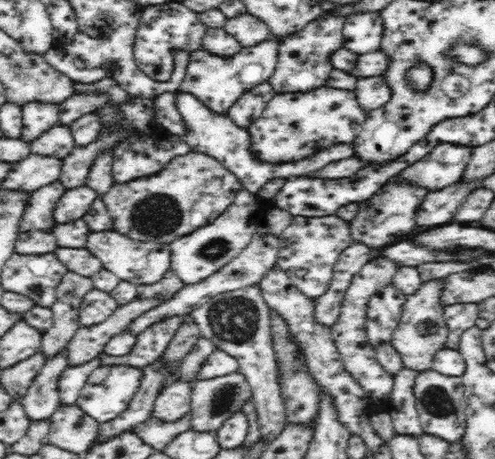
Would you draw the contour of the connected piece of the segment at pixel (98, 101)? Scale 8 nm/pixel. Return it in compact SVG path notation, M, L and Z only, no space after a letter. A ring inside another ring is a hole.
M74 94L60 106L60 122L58 125L70 127L70 124L81 118L81 115L95 113L104 108L106 104L114 104L111 98L106 94Z

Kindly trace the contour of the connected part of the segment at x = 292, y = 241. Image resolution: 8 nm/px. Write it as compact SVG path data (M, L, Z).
M335 214L321 217L292 217L279 240L277 265L288 275L292 284L310 299L328 290L339 254L352 244L349 224Z

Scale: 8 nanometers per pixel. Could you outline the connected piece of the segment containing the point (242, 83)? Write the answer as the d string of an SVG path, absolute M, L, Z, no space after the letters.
M273 37L254 46L242 47L234 56L216 56L200 48L190 52L190 60L179 92L186 92L198 98L212 113L227 115L228 110L254 86L269 80L275 71L280 37Z

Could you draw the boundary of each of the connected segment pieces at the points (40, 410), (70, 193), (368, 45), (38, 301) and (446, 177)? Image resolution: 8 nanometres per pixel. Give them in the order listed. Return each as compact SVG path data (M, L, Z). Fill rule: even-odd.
M64 348L54 358L47 359L27 393L20 398L19 403L31 421L49 419L61 405L58 380L68 366L67 348Z
M88 185L67 190L56 203L52 217L57 223L66 223L83 216L100 194Z
M358 12L350 15L342 29L343 47L354 54L379 50L384 25L378 12Z
M14 253L1 270L1 287L31 298L35 306L51 308L56 302L56 286L67 268L55 254L22 255Z
M438 144L428 156L410 164L388 184L401 183L421 186L429 192L458 183L470 162L472 147L456 144Z

